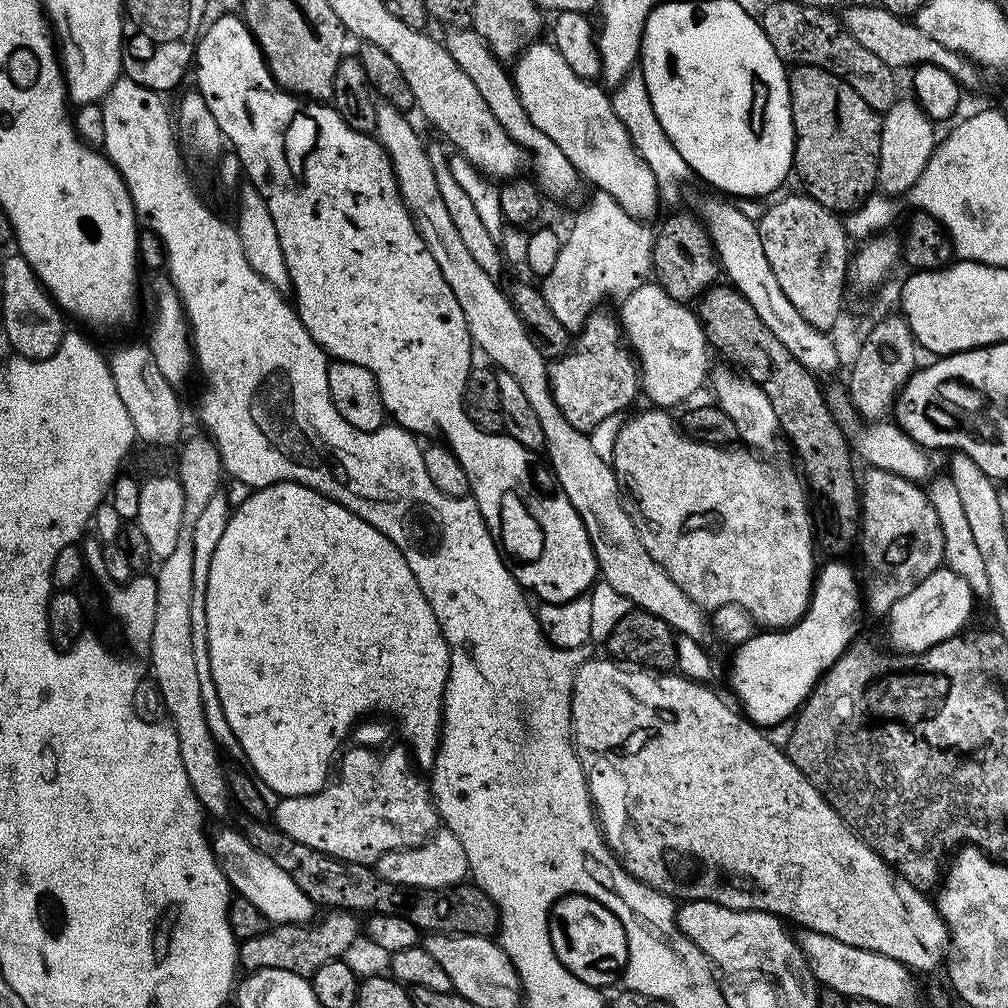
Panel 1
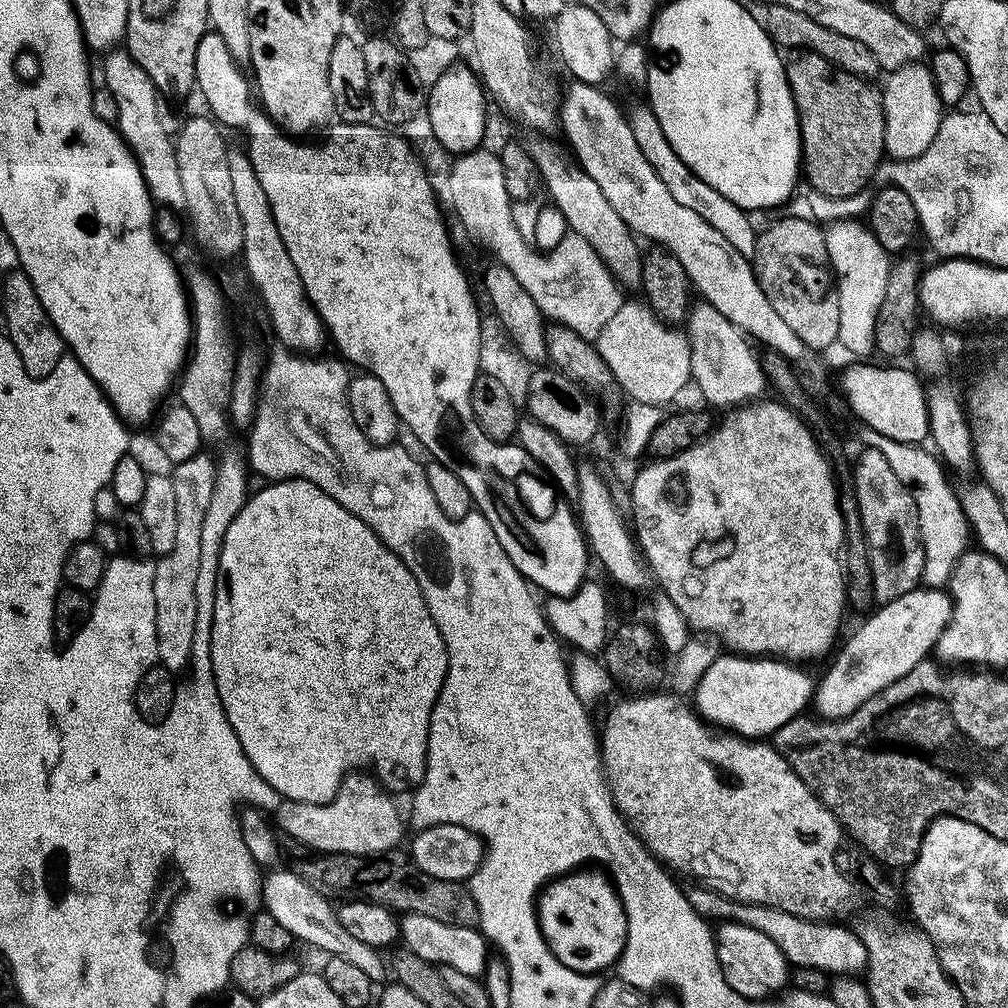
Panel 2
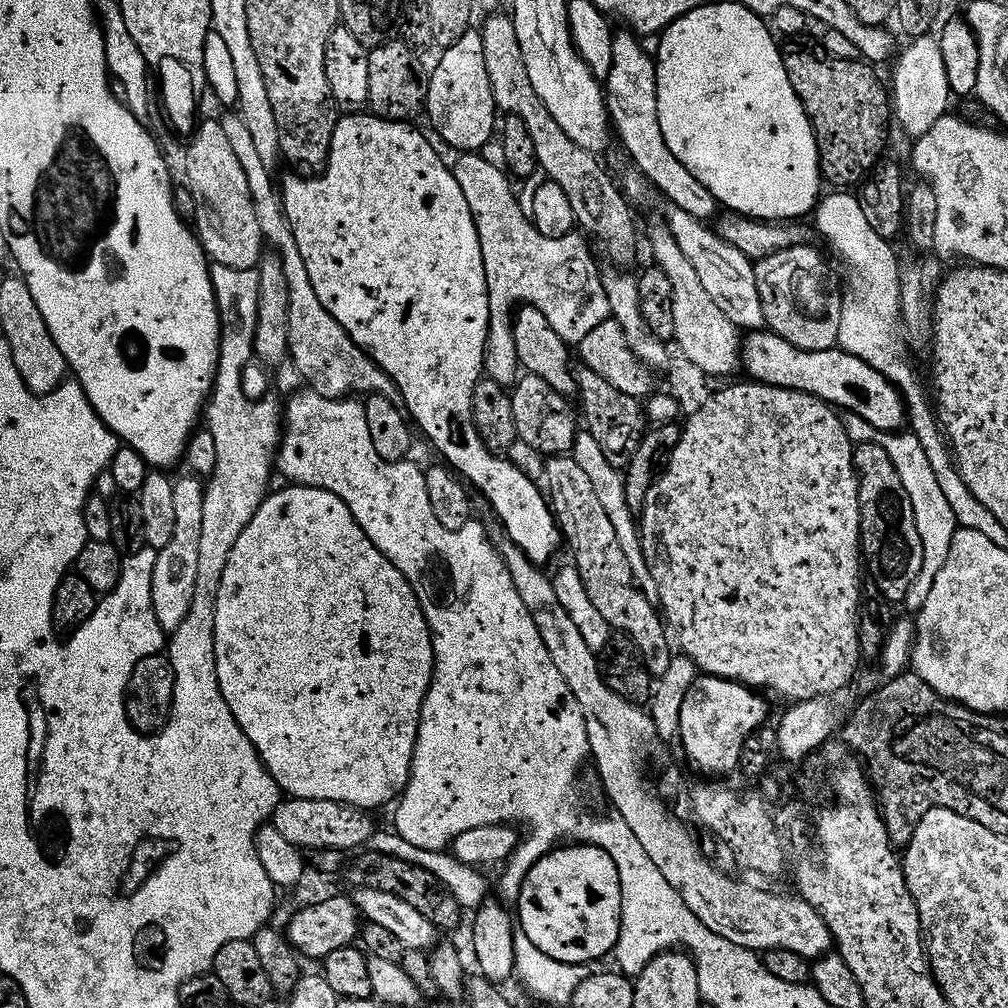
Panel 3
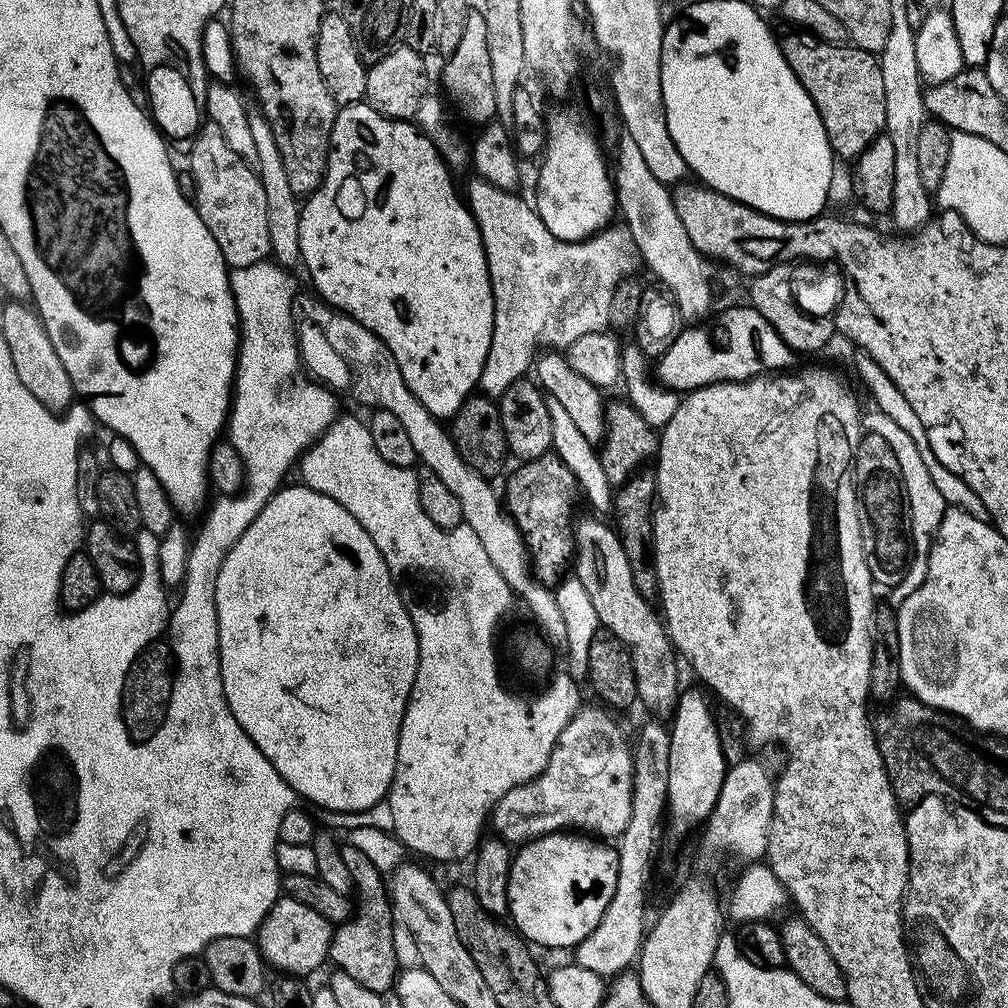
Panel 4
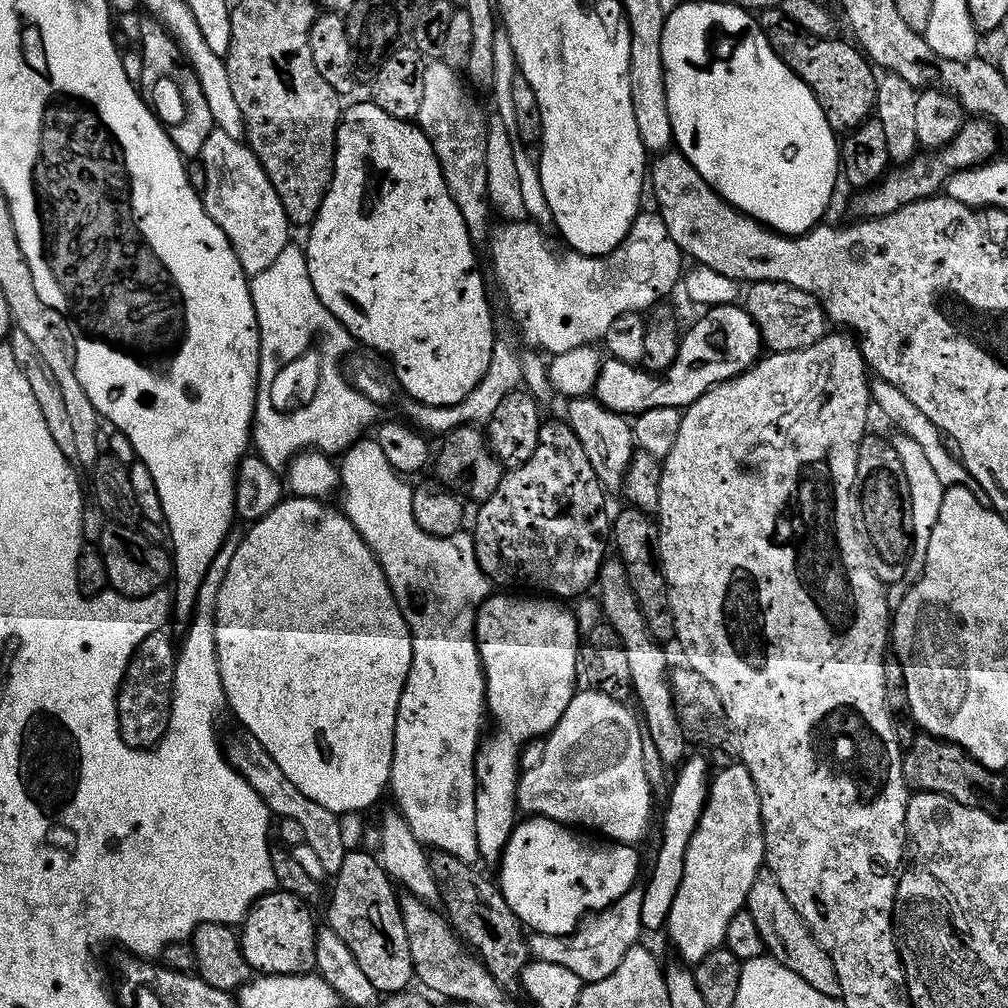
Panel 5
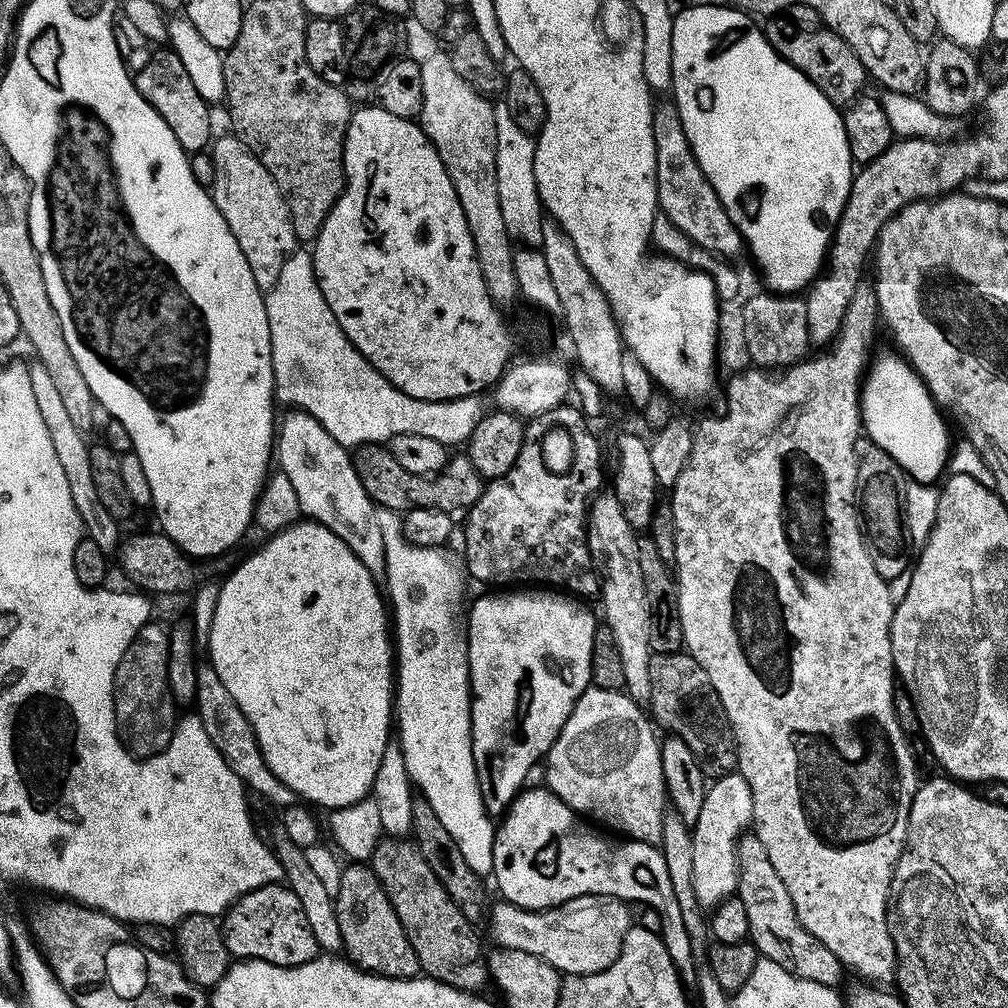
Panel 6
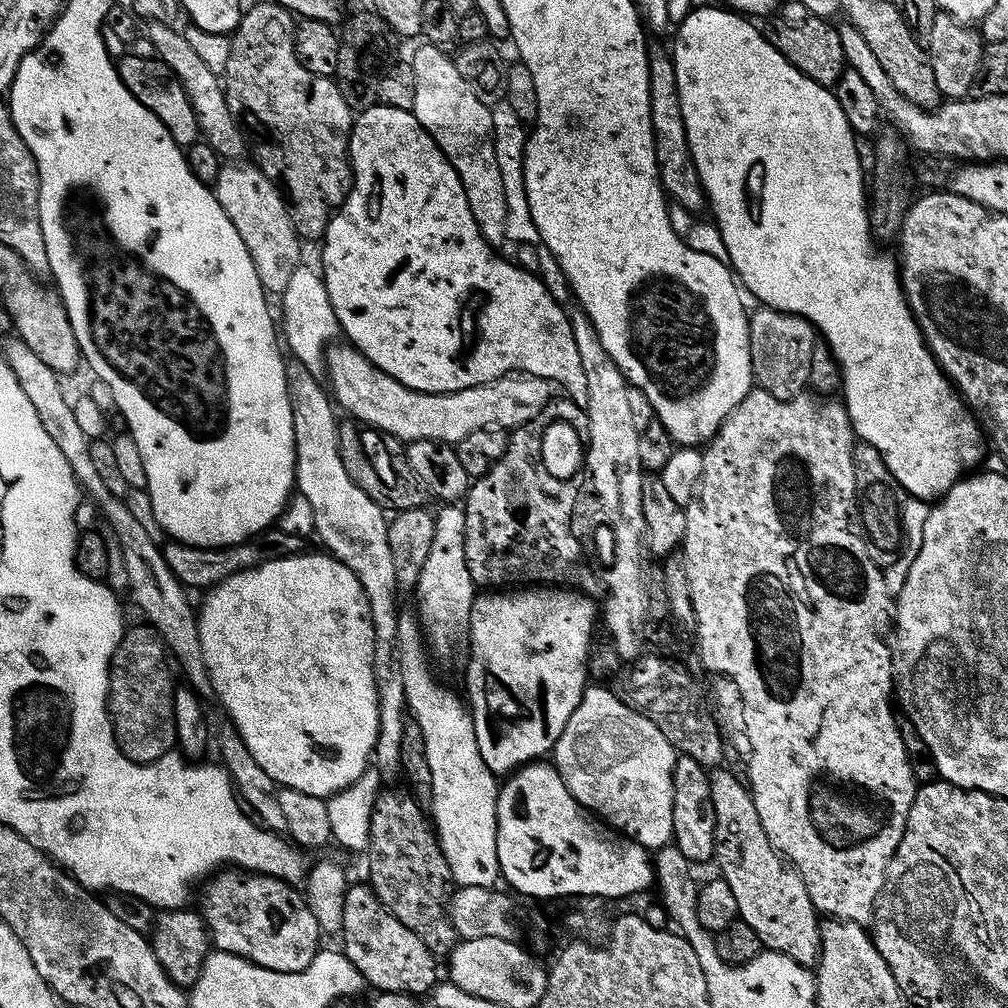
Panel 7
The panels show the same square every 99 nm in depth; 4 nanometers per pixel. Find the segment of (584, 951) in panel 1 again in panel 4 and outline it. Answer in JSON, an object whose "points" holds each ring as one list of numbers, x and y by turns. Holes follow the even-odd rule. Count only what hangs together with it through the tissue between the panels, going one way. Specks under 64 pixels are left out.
{"points":[[567,831,540,836,523,845,513,855,509,870,507,915,529,945,575,949,598,926,598,922,602,922,602,914,606,914,606,906,610,906,616,893,619,869,620,857,616,855,616,849,611,843,584,834,569,834]]}

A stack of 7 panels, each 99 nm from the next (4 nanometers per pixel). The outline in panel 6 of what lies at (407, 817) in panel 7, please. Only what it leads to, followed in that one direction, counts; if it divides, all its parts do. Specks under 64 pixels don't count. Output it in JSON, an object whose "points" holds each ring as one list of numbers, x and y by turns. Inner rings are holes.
{"points":[[406,838,381,839,370,859,370,867,394,906,421,971,433,980,464,992,478,994,485,991,490,977,487,963,483,959,477,960,480,956,480,940,472,930,471,921,446,894,445,887,434,877,430,866,426,865,420,848]]}

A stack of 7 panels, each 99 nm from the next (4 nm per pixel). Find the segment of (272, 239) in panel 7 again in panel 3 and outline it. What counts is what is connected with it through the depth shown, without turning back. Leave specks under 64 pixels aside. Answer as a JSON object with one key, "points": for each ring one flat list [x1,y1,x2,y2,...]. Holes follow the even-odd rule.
{"points":[[219,119,203,120,195,125,190,136,192,141,184,152,183,179,194,198,194,231,212,264,230,266,234,270,256,268,266,241,258,230,246,174,222,131]]}

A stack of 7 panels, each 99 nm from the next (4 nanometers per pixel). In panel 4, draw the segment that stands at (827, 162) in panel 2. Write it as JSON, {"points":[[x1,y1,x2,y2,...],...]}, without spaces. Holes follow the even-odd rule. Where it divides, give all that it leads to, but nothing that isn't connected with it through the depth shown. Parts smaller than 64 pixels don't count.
{"points":[[792,30,789,33,785,40,779,41,786,66,794,70,794,78,798,78,806,94,810,94,833,153,839,159,841,156,848,162,855,161,862,150,885,131,885,83,879,59,855,46,827,44,810,32]]}

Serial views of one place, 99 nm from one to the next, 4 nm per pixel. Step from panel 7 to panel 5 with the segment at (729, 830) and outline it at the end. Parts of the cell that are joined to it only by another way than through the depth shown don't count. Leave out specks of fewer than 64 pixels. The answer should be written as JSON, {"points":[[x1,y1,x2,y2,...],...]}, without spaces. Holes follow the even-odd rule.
{"points":[[764,870,754,878,754,886,750,886,746,911,754,918,754,926,758,926,758,934,762,934,762,942,767,955,786,966,802,982,814,986,818,994,826,998,842,997,842,985,838,983,838,970,834,970,834,962,830,954,814,938,814,934,806,926,806,922,790,906,790,898,782,894,782,886,772,877,771,872]]}

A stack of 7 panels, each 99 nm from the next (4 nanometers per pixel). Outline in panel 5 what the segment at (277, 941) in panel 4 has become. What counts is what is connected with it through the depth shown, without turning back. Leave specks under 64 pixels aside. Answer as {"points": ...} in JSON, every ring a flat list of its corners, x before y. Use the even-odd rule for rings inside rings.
{"points":[[273,890,264,896,259,896,252,908,244,915,238,928,242,954,246,962,256,974,269,976,298,976,308,974,315,969,315,936,318,927,317,921,312,921,312,912,292,892]]}

